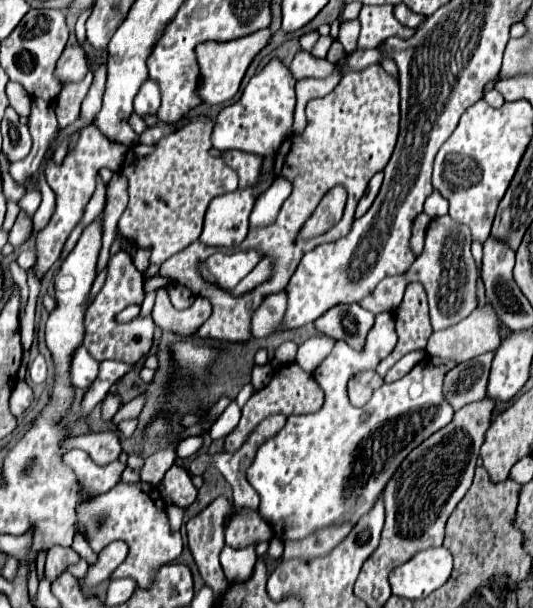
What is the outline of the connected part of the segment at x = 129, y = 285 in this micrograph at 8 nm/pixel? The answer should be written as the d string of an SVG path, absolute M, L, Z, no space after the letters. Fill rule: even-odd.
M119 251L119 253L111 255L109 265L107 265L105 285L97 293L97 297L91 303L91 307L87 309L87 317L85 317L87 333L85 333L83 345L97 361L119 359L125 363L137 363L141 357L145 357L149 353L155 333L155 323L151 315L146 317L138 315L131 323L123 323L123 325L115 321L115 315L119 311L123 311L131 303L141 303L141 299L143 299L141 273L135 269L131 255L127 251Z

